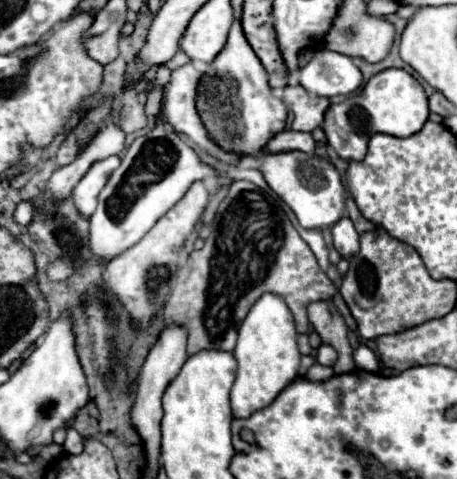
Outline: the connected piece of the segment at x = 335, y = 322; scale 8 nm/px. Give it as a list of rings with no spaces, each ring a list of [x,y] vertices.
[[[316,301],[308,305],[308,319],[314,331],[320,335],[322,343],[332,345],[338,351],[338,361],[334,365],[334,373],[350,373],[356,369],[352,359],[352,349],[348,343],[348,329],[338,311],[338,307],[330,301]]]

